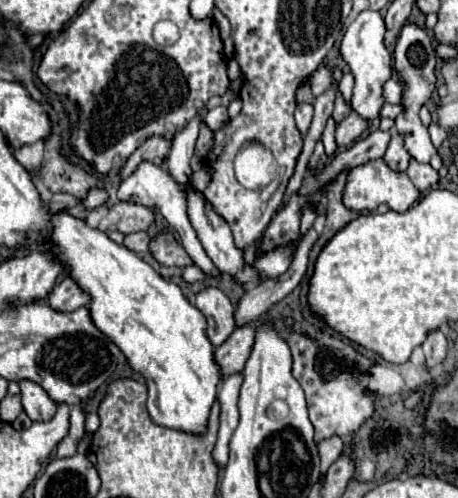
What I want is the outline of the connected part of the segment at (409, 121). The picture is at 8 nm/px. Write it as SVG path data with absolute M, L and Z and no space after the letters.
M404 24L400 28L396 46L394 46L394 70L400 76L400 84L404 86L402 90L402 100L400 100L400 114L396 116L396 130L410 134L410 138L406 138L406 146L412 158L416 158L418 162L430 162L432 154L436 152L430 140L428 130L424 128L424 124L420 122L420 106L426 104L426 100L432 96L434 86L436 86L436 50L426 34L424 28L420 28L418 24Z

